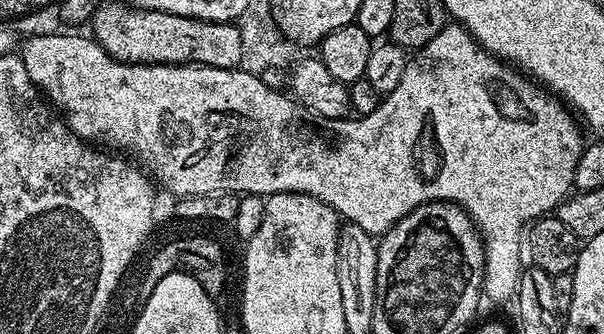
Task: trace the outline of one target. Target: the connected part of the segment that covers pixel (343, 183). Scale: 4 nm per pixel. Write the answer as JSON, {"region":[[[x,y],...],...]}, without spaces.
{"region":[[[455,22],[445,23],[441,32],[434,34],[434,38],[430,38],[424,48],[415,49],[406,66],[406,74],[402,74],[402,82],[394,86],[390,95],[381,99],[374,114],[341,119],[322,117],[304,108],[291,95],[283,96],[285,93],[281,89],[266,86],[254,72],[246,72],[240,68],[211,68],[205,64],[123,64],[121,60],[106,54],[106,50],[102,50],[102,46],[97,44],[95,39],[85,36],[32,36],[25,42],[24,52],[22,51],[26,74],[30,74],[41,93],[62,113],[62,119],[68,129],[81,140],[95,142],[100,146],[104,146],[104,143],[117,144],[117,149],[134,150],[146,162],[146,166],[151,166],[154,175],[160,176],[162,183],[169,184],[170,190],[208,192],[209,186],[224,186],[237,194],[265,198],[279,192],[301,192],[313,196],[330,205],[347,223],[357,224],[373,238],[379,238],[389,232],[403,216],[410,214],[418,206],[435,200],[449,200],[467,212],[484,239],[482,292],[487,299],[489,296],[492,300],[511,301],[515,297],[522,271],[522,237],[529,225],[559,208],[560,203],[573,191],[574,170],[586,147],[586,139],[584,140],[583,134],[580,133],[581,125],[577,117],[557,97],[545,91],[539,83],[525,78],[515,67],[497,60],[482,48],[462,25]]]}

